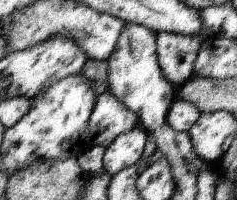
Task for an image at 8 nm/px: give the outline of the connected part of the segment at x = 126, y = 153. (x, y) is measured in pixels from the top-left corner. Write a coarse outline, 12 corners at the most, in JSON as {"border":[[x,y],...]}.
{"border":[[141,125],[120,133],[104,150],[100,169],[113,175],[148,151]]}

